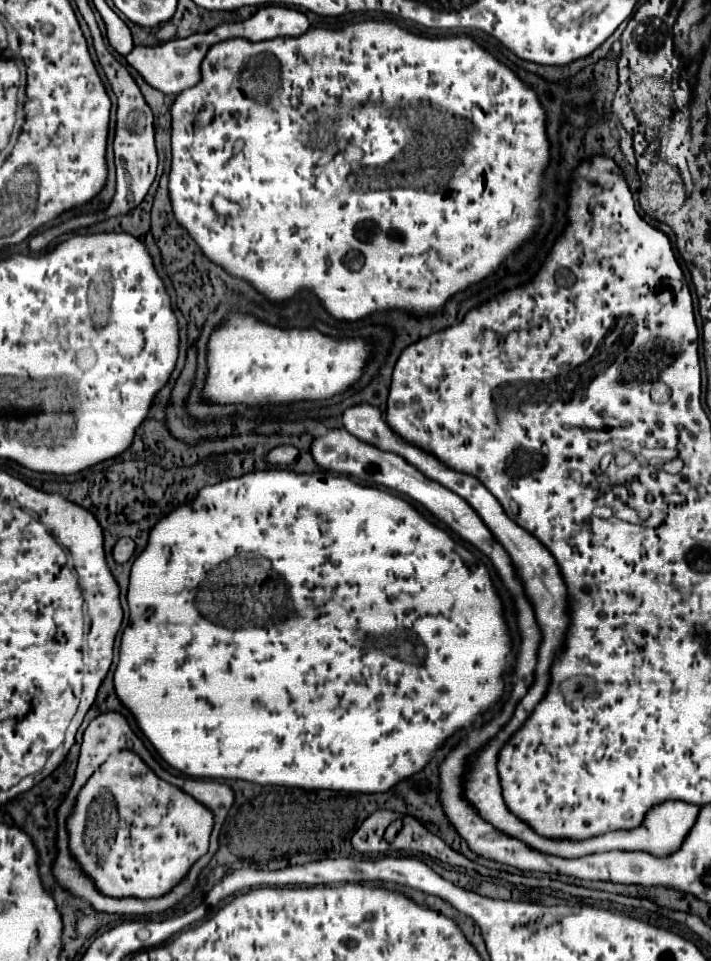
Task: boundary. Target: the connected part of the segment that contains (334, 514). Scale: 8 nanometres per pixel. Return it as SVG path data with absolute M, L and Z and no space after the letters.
M269 469L269 471L257 471L257 473L247 473L237 479L227 479L223 483L203 487L199 497L187 505L177 507L171 511L167 517L163 517L149 535L149 543L145 551L135 559L133 569L131 569L131 581L129 581L129 593L127 593L127 603L129 603L129 627L123 631L121 637L121 649L119 649L119 665L115 671L115 691L119 699L123 701L125 707L131 709L135 715L141 731L145 737L153 743L157 753L176 770L188 777L209 777L209 779L245 779L253 781L257 785L285 785L285 787L301 787L301 789L333 789L333 791L359 791L359 793L383 793L391 789L397 781L421 771L427 761L435 755L439 745L445 741L445 737L453 735L457 729L467 727L473 723L483 711L487 711L503 693L503 673L509 665L507 655L511 651L511 639L507 635L507 627L503 621L503 611L501 611L501 599L491 583L489 571L485 565L477 563L473 553L461 547L449 533L443 529L435 527L429 523L419 511L411 507L405 499L391 495L387 491L375 489L375 487L363 487L349 477L337 477L329 473L311 473L311 475L297 475L291 471L281 471L281 469Z

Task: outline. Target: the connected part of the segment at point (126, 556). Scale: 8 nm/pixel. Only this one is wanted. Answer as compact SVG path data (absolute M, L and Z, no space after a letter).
M123 537L115 543L113 547L113 559L117 563L127 563L131 559L131 555L135 553L135 541L129 539L129 537Z

